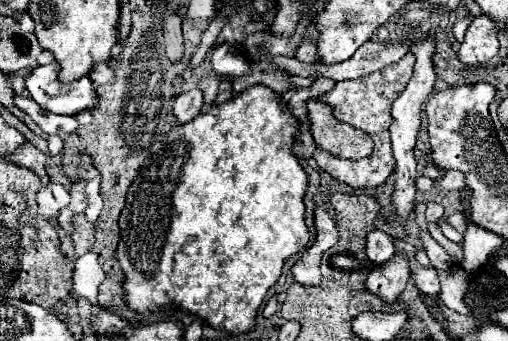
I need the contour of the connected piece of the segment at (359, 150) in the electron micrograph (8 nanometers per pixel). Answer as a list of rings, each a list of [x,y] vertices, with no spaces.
[[[321,98],[307,100],[307,112],[311,120],[311,134],[319,148],[343,159],[358,160],[371,154],[373,141],[365,132],[349,128],[349,124],[337,120],[333,108],[321,102]]]

